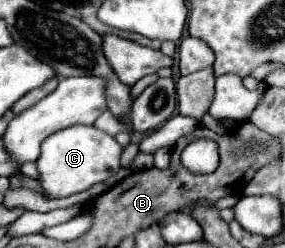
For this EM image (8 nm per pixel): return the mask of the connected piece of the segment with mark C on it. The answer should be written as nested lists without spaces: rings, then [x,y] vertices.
[[[75,125],[49,135],[49,139],[41,145],[41,157],[37,159],[39,179],[47,197],[69,197],[109,179],[121,169],[121,153],[123,145],[119,145],[113,135],[97,129],[95,125]]]

